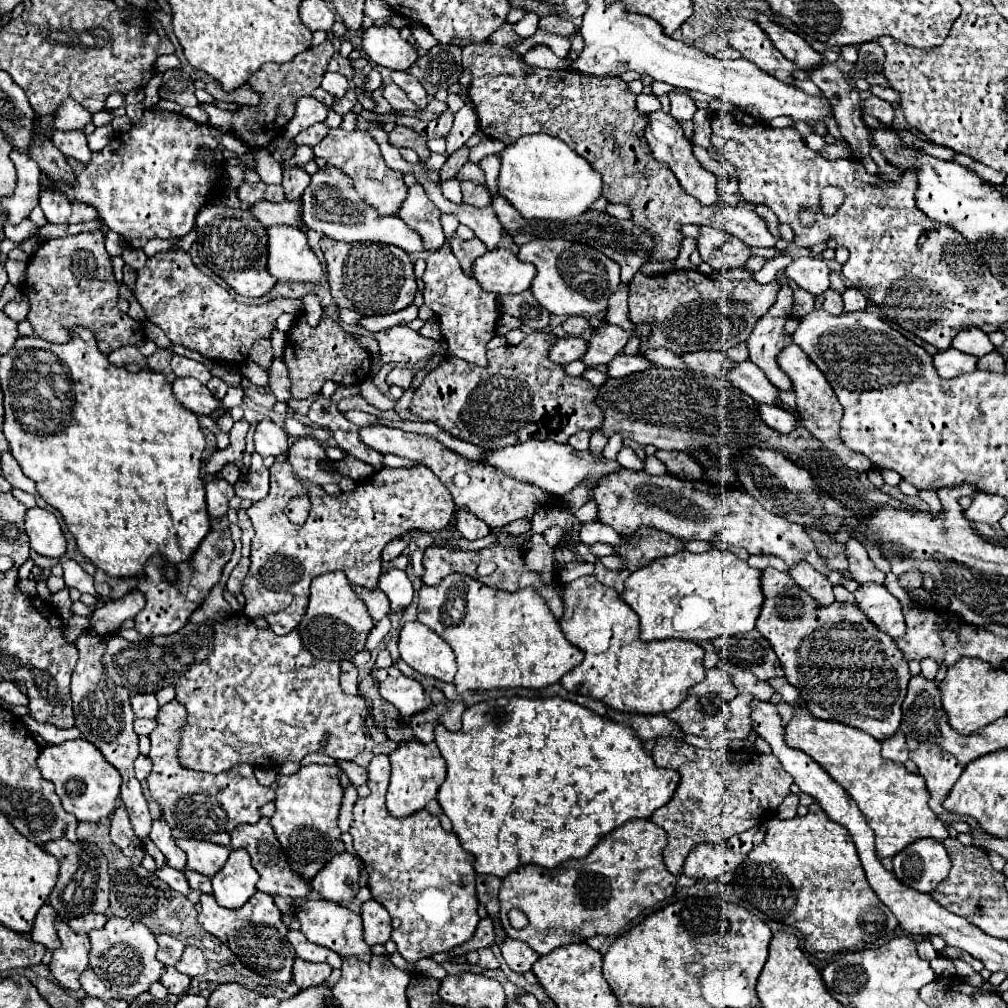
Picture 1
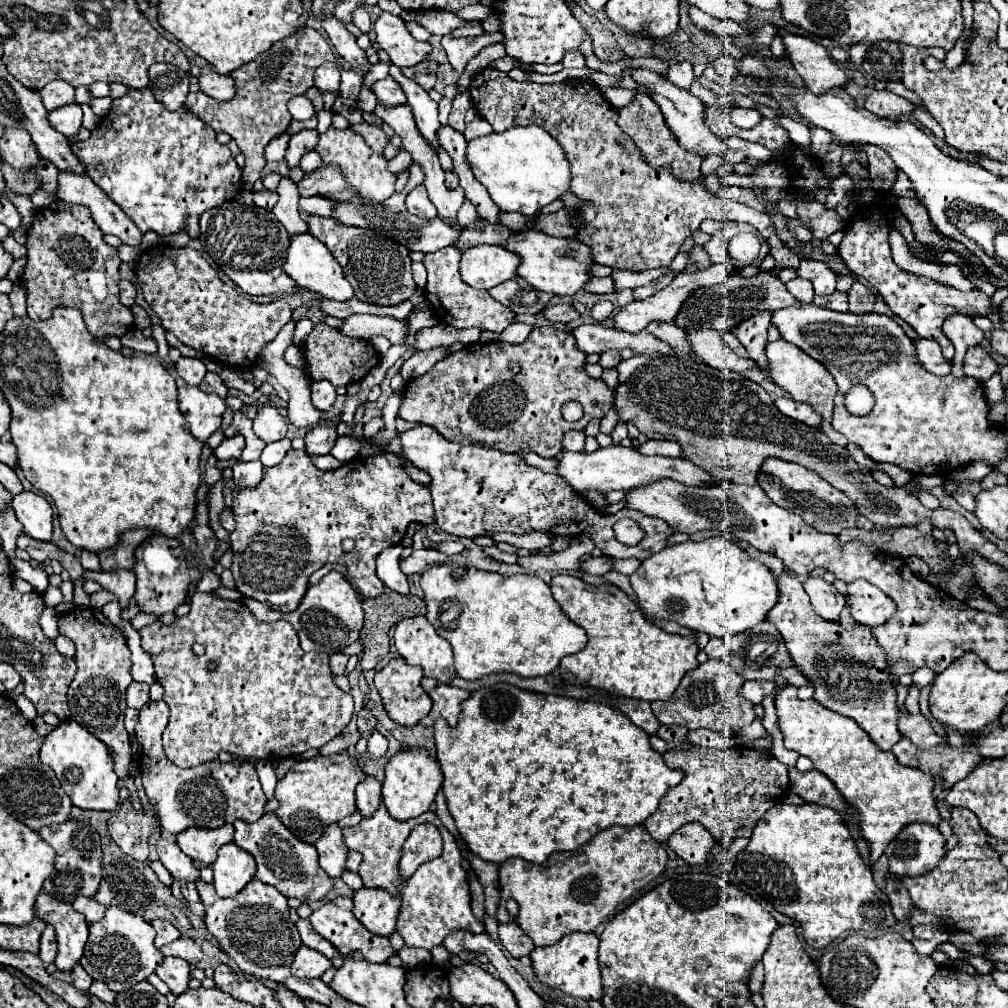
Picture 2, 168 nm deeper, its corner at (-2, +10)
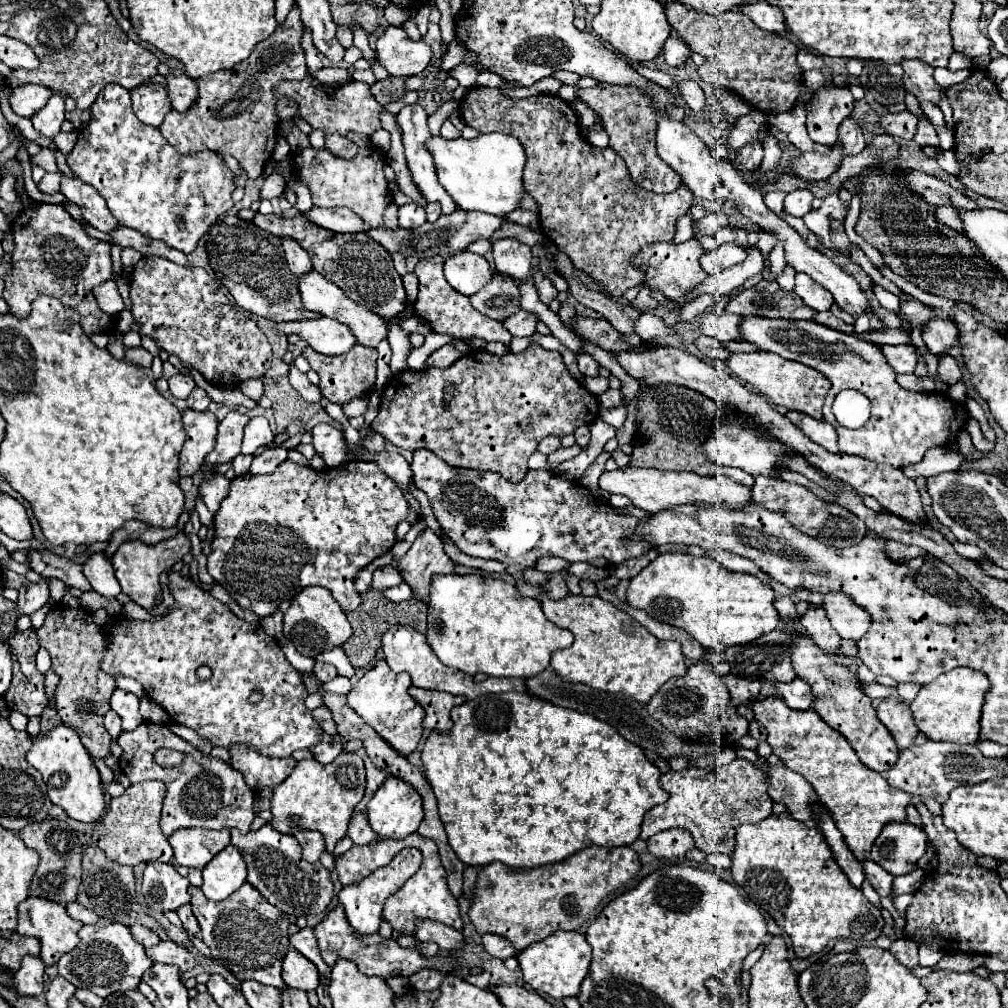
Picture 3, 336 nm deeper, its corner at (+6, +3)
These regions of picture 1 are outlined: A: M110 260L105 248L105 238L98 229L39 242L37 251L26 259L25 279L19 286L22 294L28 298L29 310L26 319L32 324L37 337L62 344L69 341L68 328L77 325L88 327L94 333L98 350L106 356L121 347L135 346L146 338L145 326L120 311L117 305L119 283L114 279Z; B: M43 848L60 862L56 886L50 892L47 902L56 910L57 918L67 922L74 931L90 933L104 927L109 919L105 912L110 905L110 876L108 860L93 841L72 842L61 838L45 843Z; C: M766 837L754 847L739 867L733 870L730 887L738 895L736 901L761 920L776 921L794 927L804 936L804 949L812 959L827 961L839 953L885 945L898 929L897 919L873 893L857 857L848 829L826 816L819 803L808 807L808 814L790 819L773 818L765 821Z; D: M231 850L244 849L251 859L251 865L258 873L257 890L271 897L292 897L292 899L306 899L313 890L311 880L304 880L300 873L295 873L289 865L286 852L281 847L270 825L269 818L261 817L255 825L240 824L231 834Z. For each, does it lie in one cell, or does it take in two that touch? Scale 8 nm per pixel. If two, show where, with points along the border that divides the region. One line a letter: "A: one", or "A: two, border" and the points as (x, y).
A: one
B: two, border (104, 914), (87, 912), (66, 921)
C: one
D: one

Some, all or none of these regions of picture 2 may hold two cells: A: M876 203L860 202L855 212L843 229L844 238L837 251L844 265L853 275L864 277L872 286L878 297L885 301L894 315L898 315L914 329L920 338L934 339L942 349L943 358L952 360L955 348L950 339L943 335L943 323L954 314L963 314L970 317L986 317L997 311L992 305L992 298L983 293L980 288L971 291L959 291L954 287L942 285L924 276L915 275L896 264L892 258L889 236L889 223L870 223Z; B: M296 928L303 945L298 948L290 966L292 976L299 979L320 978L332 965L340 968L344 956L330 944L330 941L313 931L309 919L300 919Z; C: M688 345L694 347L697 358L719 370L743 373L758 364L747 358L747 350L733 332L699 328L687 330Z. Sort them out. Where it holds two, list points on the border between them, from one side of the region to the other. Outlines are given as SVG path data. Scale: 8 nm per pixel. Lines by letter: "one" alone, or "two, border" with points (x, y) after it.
A: one
B: two, border (303, 945), (321, 952), (333, 964)
C: two, border (723, 332), (721, 334), (723, 342), (731, 350), (746, 358)

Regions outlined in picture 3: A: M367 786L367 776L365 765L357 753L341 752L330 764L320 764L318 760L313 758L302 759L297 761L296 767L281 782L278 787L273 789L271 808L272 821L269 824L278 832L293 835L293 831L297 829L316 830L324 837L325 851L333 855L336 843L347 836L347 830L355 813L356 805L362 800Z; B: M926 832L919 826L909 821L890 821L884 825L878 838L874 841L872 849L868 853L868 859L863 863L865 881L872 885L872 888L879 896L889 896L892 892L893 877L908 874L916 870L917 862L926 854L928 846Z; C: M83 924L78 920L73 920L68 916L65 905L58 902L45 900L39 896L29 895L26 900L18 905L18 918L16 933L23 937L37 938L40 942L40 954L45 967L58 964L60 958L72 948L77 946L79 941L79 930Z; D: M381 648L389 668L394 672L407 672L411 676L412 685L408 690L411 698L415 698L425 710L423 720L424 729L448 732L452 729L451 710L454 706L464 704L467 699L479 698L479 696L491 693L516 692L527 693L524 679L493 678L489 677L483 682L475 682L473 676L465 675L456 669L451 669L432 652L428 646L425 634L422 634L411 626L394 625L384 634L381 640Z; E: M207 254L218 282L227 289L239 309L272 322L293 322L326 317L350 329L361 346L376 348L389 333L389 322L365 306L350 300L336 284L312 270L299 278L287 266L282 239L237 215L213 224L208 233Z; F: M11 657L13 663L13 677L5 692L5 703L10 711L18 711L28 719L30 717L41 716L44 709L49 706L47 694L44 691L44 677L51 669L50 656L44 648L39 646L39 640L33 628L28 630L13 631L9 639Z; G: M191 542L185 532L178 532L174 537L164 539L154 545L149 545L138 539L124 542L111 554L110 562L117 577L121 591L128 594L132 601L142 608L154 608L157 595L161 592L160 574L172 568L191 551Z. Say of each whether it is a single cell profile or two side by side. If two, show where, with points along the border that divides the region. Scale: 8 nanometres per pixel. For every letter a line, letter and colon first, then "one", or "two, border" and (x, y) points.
A: one
B: two, border (868, 858), (875, 861), (893, 876)
C: one
D: two, border (412, 685), (424, 689), (461, 694), (466, 699)
E: two, border (299, 279), (298, 292), (302, 304), (307, 309), (317, 312), (321, 316)
F: two, border (41, 647), (37, 651), (34, 661), (36, 668), (44, 675)
G: one

